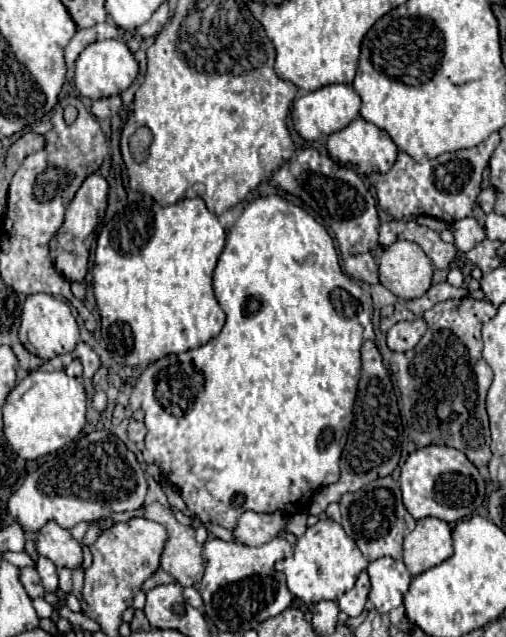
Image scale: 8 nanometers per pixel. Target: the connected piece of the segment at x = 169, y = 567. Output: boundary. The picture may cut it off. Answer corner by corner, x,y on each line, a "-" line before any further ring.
159,502
145,506
145,518
163,524
169,532
161,554
161,568
169,572
181,588
195,586
203,578
201,544
195,540
195,530
177,522
173,512

